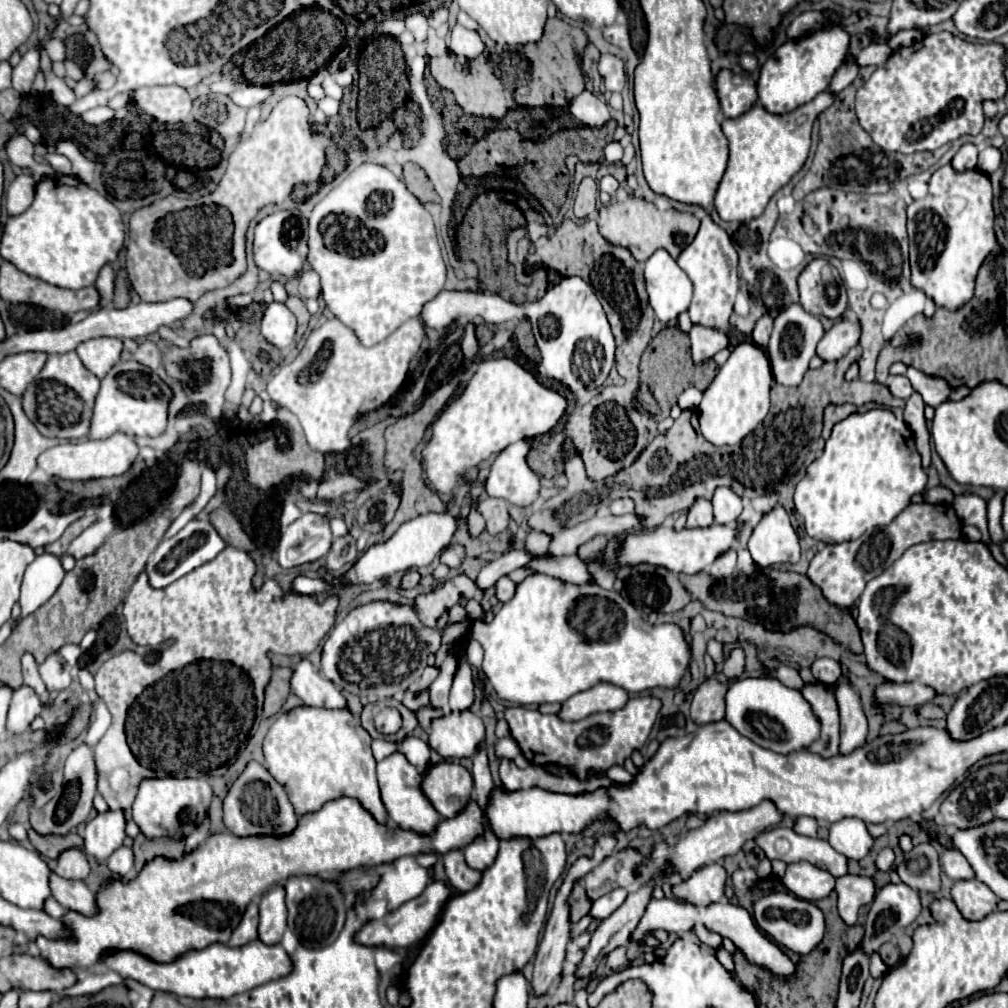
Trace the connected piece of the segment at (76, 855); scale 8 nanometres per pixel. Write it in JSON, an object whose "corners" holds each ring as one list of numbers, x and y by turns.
{"corners":[[69,848,63,850,57,858,57,868,55,874,61,878,71,878,71,880,81,880,89,874,89,862,87,856,79,848]]}

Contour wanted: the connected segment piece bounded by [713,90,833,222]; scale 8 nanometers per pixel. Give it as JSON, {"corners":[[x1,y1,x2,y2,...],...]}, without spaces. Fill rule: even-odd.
{"corners":[[825,90,811,102,795,108,789,114,769,114,761,104,737,118,725,118,721,128,729,140,729,162,723,180,715,192,713,204,725,222,747,222,763,214,769,198,783,188,793,174,801,170,811,146,811,128,815,118,833,104,833,96]]}

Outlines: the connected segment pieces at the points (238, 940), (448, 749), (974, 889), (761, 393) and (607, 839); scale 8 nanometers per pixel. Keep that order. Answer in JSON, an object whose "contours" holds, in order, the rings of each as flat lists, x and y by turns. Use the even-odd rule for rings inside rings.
{"contours":[[[251,902,243,914,241,924,233,930,233,936,229,940,231,948,239,948,241,944,249,944,253,940,259,938,257,934,257,926,259,926,259,912,257,912,257,902]],[[469,708,449,712,441,718,431,720,429,746,437,750,445,760,475,756,483,740,485,740,483,720]],[[957,880,951,888,951,898,957,904,959,912,969,920,981,920,983,916,997,910,999,898,995,892,981,884,981,880]],[[751,340,739,342,727,362,719,368,709,388,703,392,703,400,697,408,701,434,705,440,715,446,739,444,749,432,753,432,769,412,771,382,773,374,769,368,767,352]],[[614,834,601,836,593,848,593,856,597,856,597,860,601,860,601,862,603,862,603,858,607,858,613,854,616,842]]]}

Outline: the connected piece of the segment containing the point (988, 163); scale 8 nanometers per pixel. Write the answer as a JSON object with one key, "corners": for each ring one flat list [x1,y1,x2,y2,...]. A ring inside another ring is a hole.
{"corners":[[981,148,977,168,985,174,993,174,1001,166,1001,152,997,148]]}

